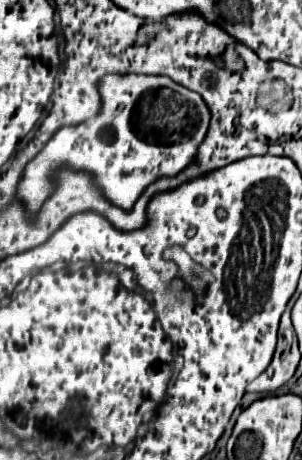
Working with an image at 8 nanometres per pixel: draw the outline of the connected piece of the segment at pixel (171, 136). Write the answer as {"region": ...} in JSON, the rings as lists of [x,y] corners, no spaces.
{"region":[[[108,74],[100,80],[100,112],[76,126],[64,126],[60,128],[42,148],[42,152],[28,162],[24,168],[24,174],[18,182],[16,200],[24,206],[26,218],[30,222],[36,220],[36,214],[40,212],[42,204],[52,196],[52,192],[58,188],[56,176],[62,170],[74,170],[74,172],[88,172],[94,180],[94,186],[98,186],[100,194],[114,206],[122,210],[132,210],[136,200],[142,196],[142,192],[156,182],[162,176],[178,176],[184,168],[196,160],[196,148],[200,146],[200,140],[204,140],[210,124],[210,110],[204,104],[202,96],[176,84],[168,76],[146,76],[146,74]]]}

